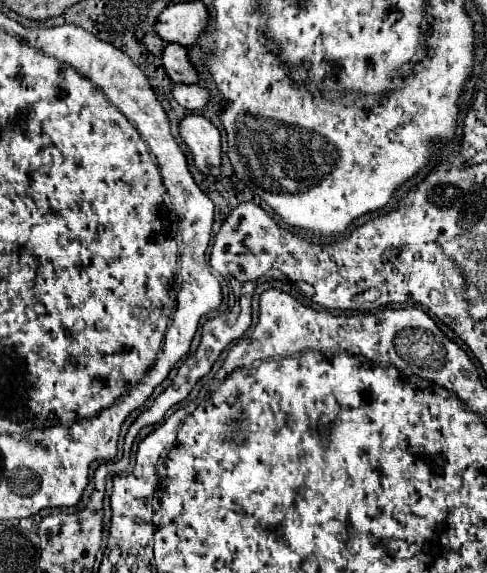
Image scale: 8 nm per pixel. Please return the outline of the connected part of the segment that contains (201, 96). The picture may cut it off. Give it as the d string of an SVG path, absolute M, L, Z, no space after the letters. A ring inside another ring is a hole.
M172 85L172 95L182 107L192 111L204 111L210 101L210 91L200 85Z

